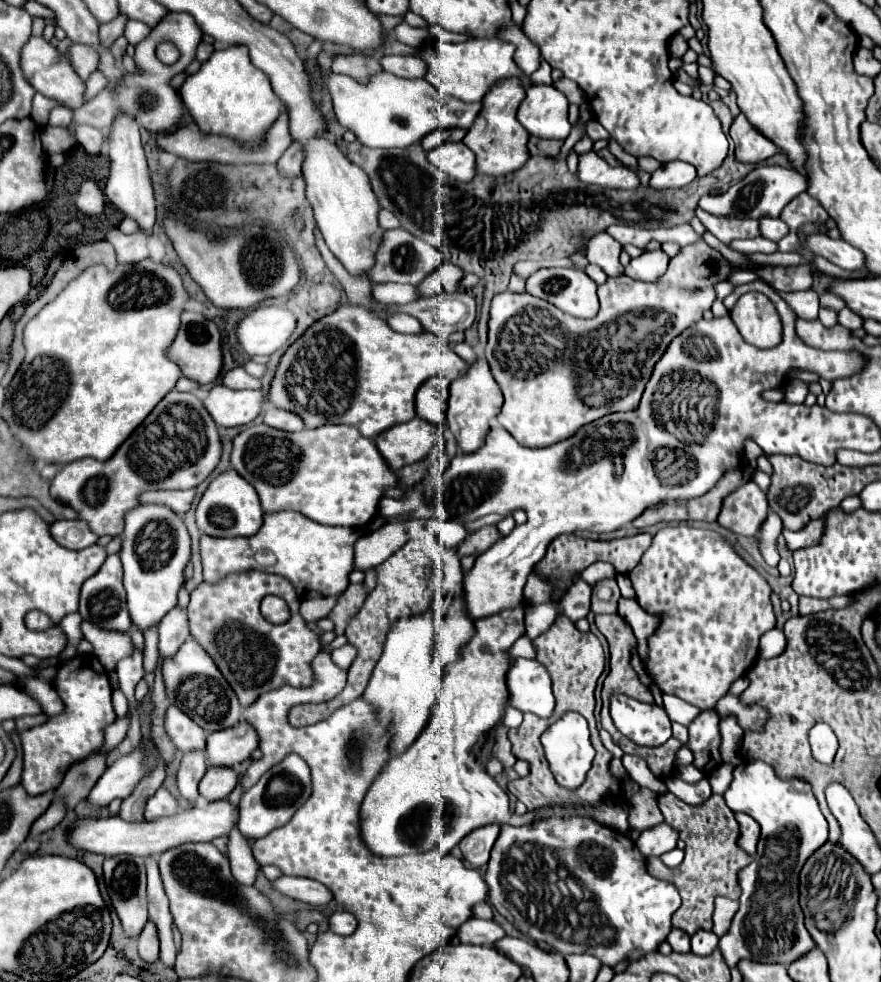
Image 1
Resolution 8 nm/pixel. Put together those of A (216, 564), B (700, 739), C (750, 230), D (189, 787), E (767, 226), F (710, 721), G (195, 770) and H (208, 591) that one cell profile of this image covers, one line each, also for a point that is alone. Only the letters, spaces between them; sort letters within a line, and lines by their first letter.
A
B F
C
D G
E
H

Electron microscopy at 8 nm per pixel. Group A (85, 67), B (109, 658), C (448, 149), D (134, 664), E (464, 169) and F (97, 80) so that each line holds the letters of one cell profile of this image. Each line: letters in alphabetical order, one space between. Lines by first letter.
A
B
C E
D
F

